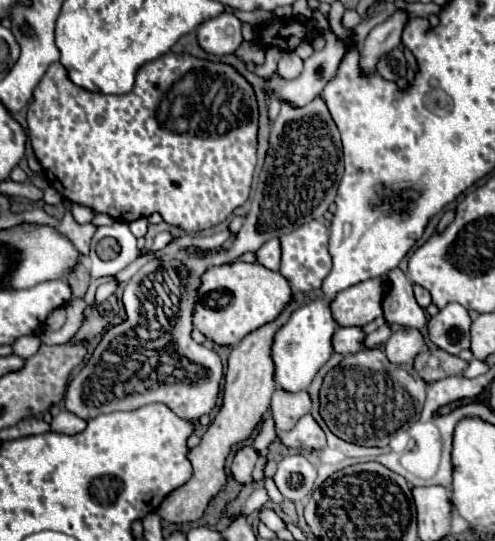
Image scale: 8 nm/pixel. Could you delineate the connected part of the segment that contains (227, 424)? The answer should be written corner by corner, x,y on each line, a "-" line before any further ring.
292,301
284,313
272,321
272,325
264,325
256,329
256,333
250,333
244,337
230,353
228,357
228,371
226,371
226,385
224,385
224,401
216,415
216,419
210,423
206,435
202,437
202,443
194,449
190,449
190,461
194,467
194,475
184,485
184,489
176,489
176,493
170,493
164,499
164,505
160,505
158,513
162,517
168,517
172,523
190,523
198,521
204,515
206,505
226,487
228,471
226,471
226,459
234,445
244,443
256,429
256,425
262,423
264,413
270,407
270,397
276,389
276,383
272,381
272,359
268,357
268,345
272,345
272,333
276,333
276,325
296,309
298,303

